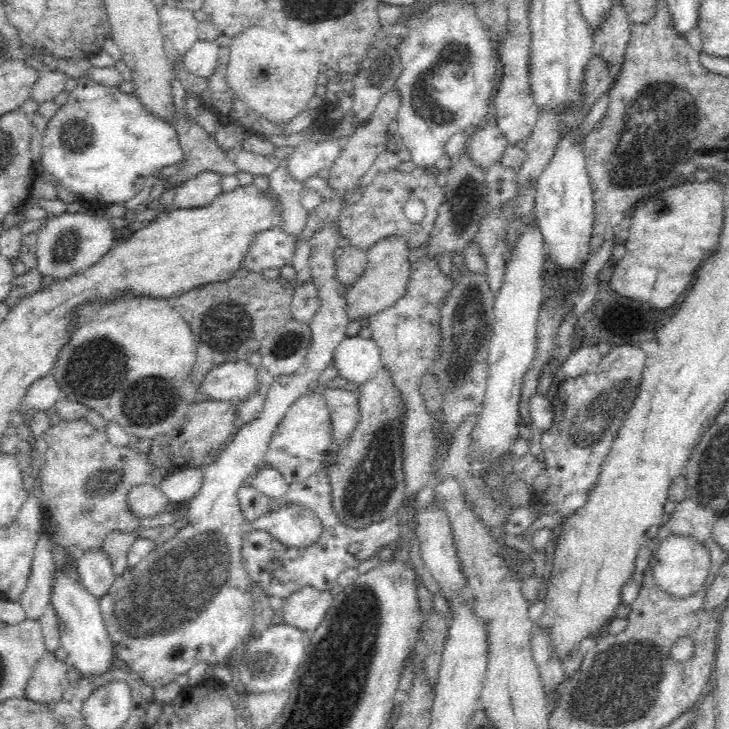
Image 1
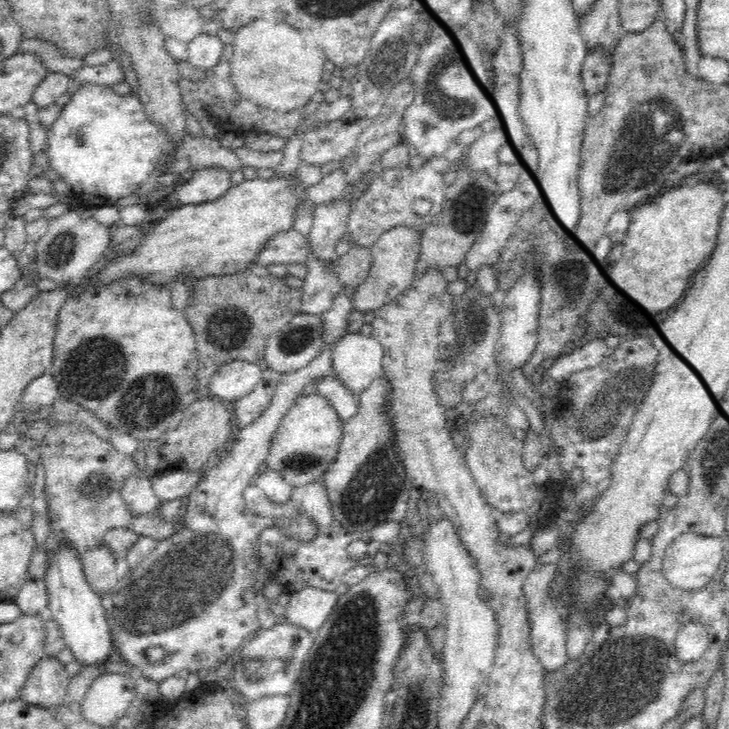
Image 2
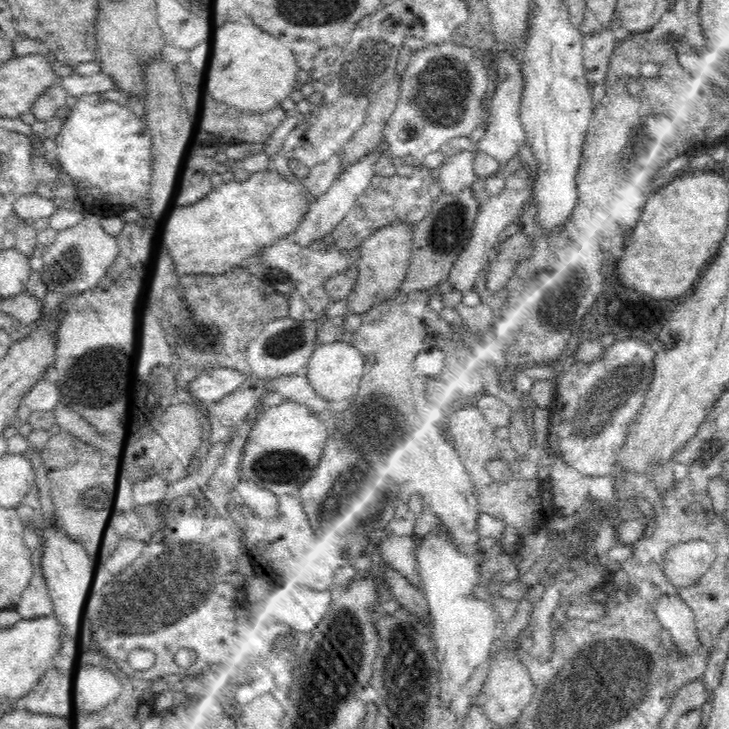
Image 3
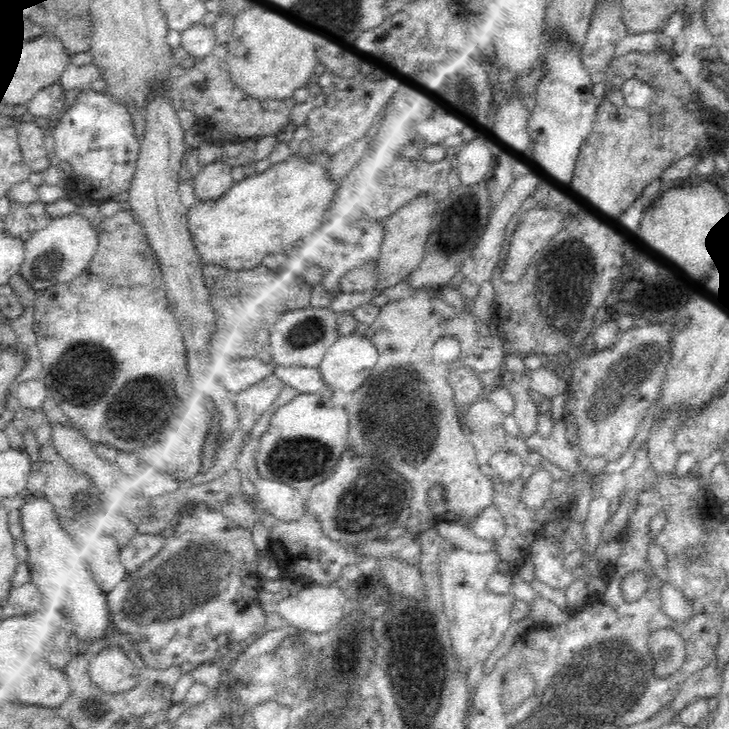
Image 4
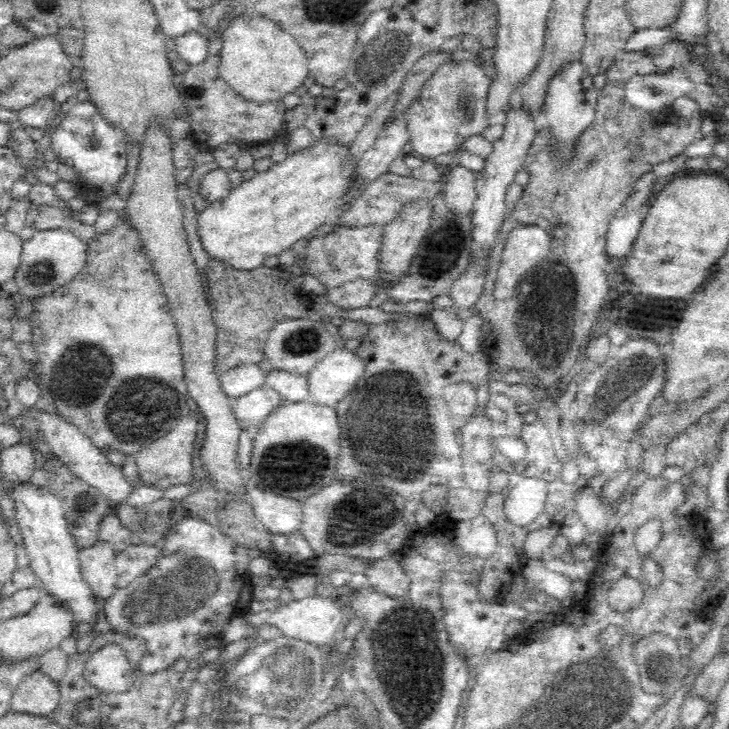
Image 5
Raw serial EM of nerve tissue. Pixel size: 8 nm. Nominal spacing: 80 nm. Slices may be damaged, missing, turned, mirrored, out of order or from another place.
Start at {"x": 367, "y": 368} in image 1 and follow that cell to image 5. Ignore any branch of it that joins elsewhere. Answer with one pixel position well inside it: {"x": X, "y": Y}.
{"x": 339, "y": 373}

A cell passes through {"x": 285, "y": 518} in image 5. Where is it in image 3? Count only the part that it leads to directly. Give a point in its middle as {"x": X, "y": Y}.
{"x": 263, "y": 501}

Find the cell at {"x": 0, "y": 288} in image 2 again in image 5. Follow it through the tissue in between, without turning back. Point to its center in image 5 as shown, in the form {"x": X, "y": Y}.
{"x": 1, "y": 252}

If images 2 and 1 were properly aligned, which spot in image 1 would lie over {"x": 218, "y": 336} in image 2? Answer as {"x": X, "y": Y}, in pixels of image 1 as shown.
{"x": 214, "y": 339}

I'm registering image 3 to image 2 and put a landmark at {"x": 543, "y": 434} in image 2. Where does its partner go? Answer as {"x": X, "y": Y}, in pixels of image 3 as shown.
{"x": 534, "y": 435}

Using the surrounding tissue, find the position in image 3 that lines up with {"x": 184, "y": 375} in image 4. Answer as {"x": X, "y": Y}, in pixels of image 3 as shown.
{"x": 166, "y": 374}

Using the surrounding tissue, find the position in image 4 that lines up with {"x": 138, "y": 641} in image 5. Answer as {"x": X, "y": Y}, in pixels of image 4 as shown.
{"x": 143, "y": 635}

